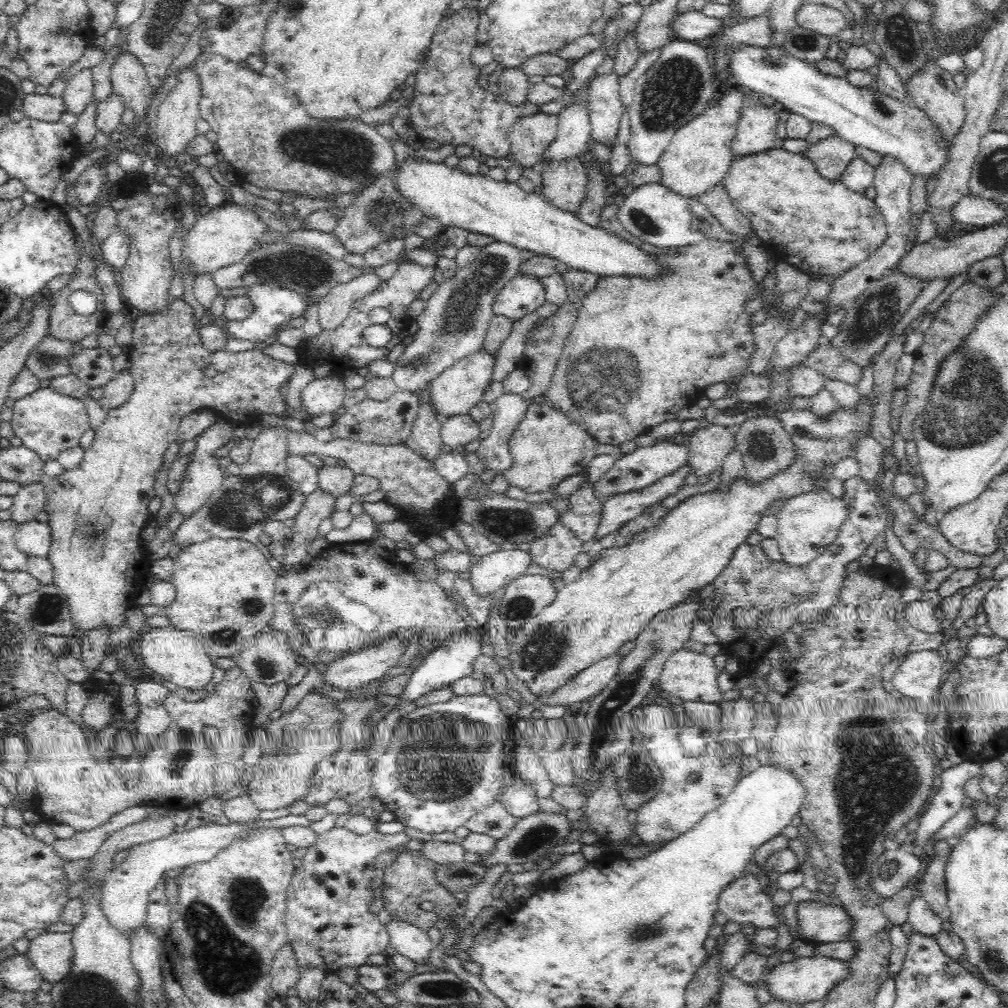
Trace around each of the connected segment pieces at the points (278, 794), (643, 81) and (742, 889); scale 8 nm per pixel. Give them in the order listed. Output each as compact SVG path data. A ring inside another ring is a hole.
M318 694L307 695L291 712L284 712L279 720L269 726L269 744L265 747L266 760L257 766L257 776L250 782L249 792L259 811L272 810L290 806L292 802L302 799L307 793L308 783L312 778L312 772L320 760L324 760L330 754L336 754L339 745L339 712L334 711L336 701L323 698Z
M673 37L659 51L656 60L636 80L627 117L631 126L627 144L632 160L642 166L655 165L676 131L697 116L702 116L720 96L717 93L720 83L708 59L706 43L691 43Z
M744 873L728 883L719 894L719 911L740 924L752 923L756 928L775 928L774 905L760 887L756 874Z

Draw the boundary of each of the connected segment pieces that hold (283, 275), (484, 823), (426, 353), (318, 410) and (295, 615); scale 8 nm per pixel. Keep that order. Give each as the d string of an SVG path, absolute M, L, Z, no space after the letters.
M288 241L266 243L252 249L238 264L225 266L214 272L216 285L220 290L230 290L255 285L269 285L296 292L303 299L312 299L312 306L321 302L327 293L338 286L359 278L362 267L352 267L343 260L336 260L326 252L310 246L302 246Z
M497 799L480 814L472 816L464 826L472 833L487 834L497 841L502 840L516 824L519 818L508 812L504 804Z
M494 241L482 247L480 256L459 267L451 278L433 288L433 294L422 304L415 321L418 329L413 340L393 363L391 379L399 390L412 394L428 393L430 384L446 368L450 368L472 352L479 352L494 313L494 299L501 288L520 273L521 250L508 243Z
M338 373L313 379L304 388L301 402L310 414L326 414L344 404L346 384Z
M370 539L368 541L360 543L337 543L332 544L327 550L322 550L315 557L308 560L308 564L303 568L300 574L291 573L285 577L279 577L276 580L275 593L274 593L274 617L269 622L269 629L278 633L283 633L288 638L288 643L291 650L296 656L302 656L308 663L334 663L338 657L346 656L346 654L358 653L359 651L373 647L379 641L385 639L387 636L396 634L409 642L410 638L416 634L416 632L424 631L422 635L422 646L420 652L416 655L416 658L424 656L427 652L432 652L437 649L444 640L447 640L449 636L454 634L460 634L467 628L467 624L461 616L458 615L454 609L454 605L448 601L444 594L444 589L436 583L436 581L420 581L416 579L416 575L412 573L409 565L396 561L394 552L382 549L376 545Z

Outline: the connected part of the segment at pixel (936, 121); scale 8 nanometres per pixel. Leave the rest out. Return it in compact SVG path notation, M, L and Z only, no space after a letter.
M929 61L926 68L918 76L914 76L905 87L908 87L908 90L906 90L907 99L911 104L926 113L933 126L938 129L940 137L950 147L955 141L958 132L964 126L966 118L965 95L956 85L952 73L940 69L940 67L933 65L932 61Z

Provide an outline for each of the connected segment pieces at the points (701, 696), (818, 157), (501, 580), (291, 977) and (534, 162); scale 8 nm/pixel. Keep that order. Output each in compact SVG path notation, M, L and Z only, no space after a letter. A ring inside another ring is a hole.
M683 647L666 660L656 685L668 695L678 697L686 702L717 704L723 698L718 688L717 676L719 674L720 671L715 666L713 658L705 656L702 652L692 652Z
M836 136L812 145L805 155L816 173L830 183L840 183L843 173L856 157L855 146Z
M521 549L497 550L492 554L483 556L479 563L472 565L467 571L466 577L470 578L478 595L483 595L493 593L501 586L524 575L530 566L532 566L532 555L528 551Z
M286 941L276 952L272 963L272 980L270 987L280 998L285 998L288 988L296 986L302 968L298 964L298 957L294 945Z
M536 113L532 116L517 118L509 132L511 142L510 153L516 159L515 163L524 167L536 168L545 158L547 149L557 136L557 115Z

